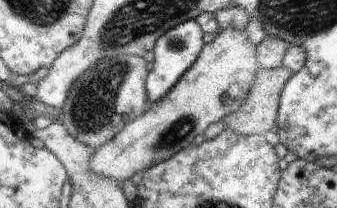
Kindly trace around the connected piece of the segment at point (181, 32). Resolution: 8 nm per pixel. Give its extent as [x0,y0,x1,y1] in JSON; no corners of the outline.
[146,20,203,109]

